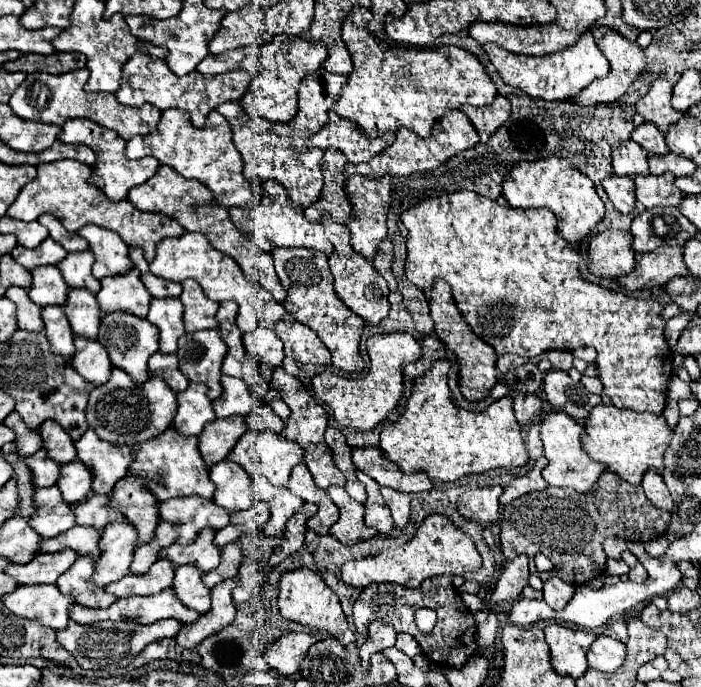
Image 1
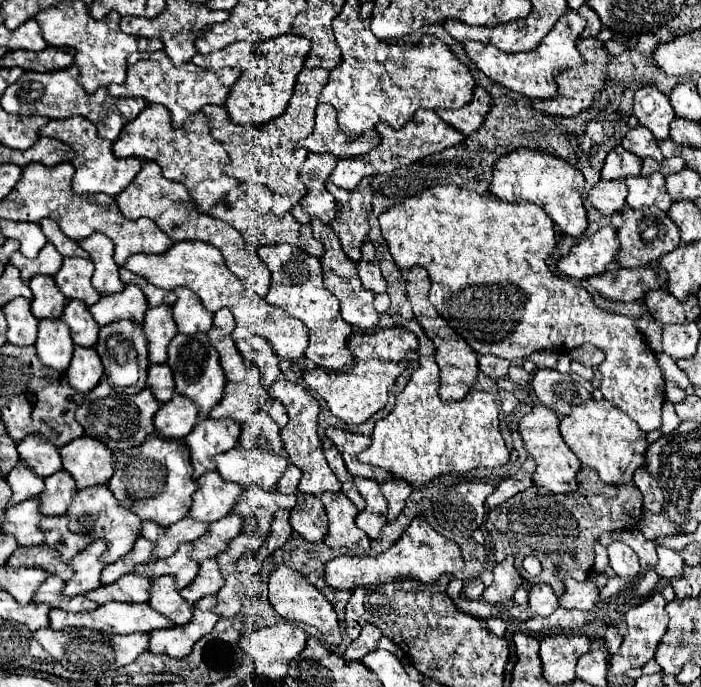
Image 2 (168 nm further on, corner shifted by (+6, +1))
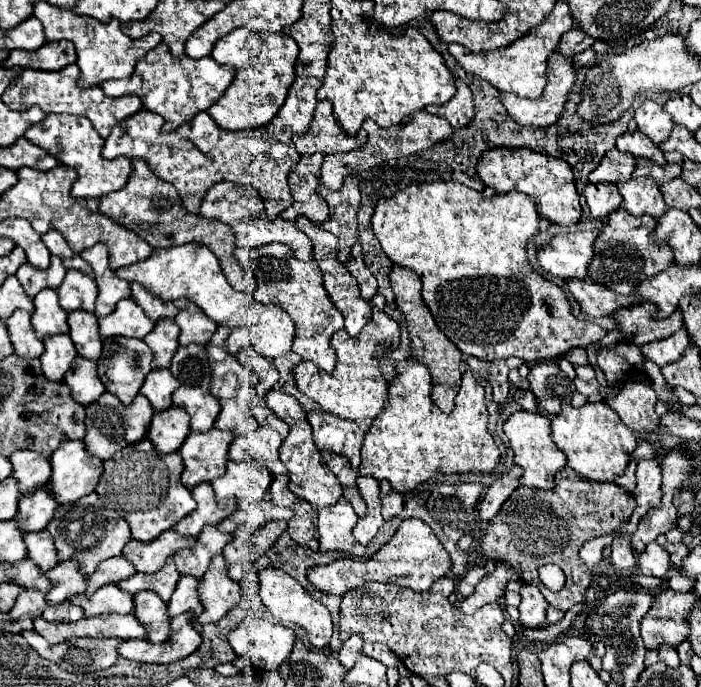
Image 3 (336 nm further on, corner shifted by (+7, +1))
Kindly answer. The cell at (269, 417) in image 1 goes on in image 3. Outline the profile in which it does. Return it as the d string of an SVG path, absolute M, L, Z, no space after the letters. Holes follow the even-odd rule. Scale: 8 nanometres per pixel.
M260 426L258 430L246 434L246 436L236 436L232 446L230 446L230 460L242 462L242 460L256 460L262 466L266 466L272 474L282 474L286 472L286 466L278 458L278 448L280 448L280 434L274 432L272 428Z

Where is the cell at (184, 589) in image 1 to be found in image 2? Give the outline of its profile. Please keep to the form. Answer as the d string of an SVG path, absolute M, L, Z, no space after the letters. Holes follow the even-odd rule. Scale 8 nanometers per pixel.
M161 576L151 582L147 604L165 618L169 618L175 626L183 626L191 620L193 606L179 596L175 580L171 580L171 576Z

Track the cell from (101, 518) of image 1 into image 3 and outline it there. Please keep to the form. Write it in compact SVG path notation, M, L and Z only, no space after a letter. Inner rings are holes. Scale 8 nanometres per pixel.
M46 530L24 534L24 542L28 546L28 558L34 560L42 570L50 570L58 564L54 538Z

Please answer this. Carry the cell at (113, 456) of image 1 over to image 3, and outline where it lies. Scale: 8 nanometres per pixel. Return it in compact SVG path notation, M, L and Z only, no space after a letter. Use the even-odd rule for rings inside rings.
M62 442L50 456L52 476L48 480L60 504L72 504L74 500L94 492L98 478L102 476L102 460L86 452L86 442Z

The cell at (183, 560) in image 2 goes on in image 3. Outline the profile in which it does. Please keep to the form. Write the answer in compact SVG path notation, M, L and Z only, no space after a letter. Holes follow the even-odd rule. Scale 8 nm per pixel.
M170 556L170 560L166 560L166 564L158 572L154 572L154 574L138 572L138 574L122 580L118 586L126 592L132 592L132 594L136 594L140 590L154 590L154 592L158 592L158 596L164 602L168 602L174 588L176 588L178 578L180 578L180 572L174 568L174 560Z

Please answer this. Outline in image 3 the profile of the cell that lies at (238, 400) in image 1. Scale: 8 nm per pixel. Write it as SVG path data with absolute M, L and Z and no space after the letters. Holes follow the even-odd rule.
M220 398L220 406L222 406L222 410L214 422L216 428L230 430L234 434L246 434L246 432L252 432L254 428L258 428L258 422L254 420L254 416L248 412L248 408L242 402L238 402L234 398L230 398L230 400Z

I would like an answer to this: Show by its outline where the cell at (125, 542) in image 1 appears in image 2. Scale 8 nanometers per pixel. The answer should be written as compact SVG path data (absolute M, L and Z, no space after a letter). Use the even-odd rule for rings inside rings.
M99 540L91 542L83 552L79 552L79 556L75 556L69 562L69 566L75 574L63 588L65 596L79 596L79 594L85 594L85 592L101 586L99 576L105 566L101 564L99 556L103 554L103 550L105 550L103 542L99 542Z

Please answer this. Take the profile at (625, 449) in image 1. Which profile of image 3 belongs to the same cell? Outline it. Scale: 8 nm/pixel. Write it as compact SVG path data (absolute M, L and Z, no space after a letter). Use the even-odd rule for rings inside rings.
M588 402L580 408L562 404L562 412L552 420L552 440L566 454L572 470L598 482L612 482L616 476L622 476L636 448L634 432L620 422L606 402Z

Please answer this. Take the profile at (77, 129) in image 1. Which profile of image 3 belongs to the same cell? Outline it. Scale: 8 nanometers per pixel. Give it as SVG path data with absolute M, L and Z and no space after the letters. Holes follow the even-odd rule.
M48 114L40 124L30 126L26 130L26 138L34 142L36 146L44 148L52 156L56 156L62 164L72 166L78 174L74 186L72 186L72 196L80 198L100 198L110 192L116 192L126 186L128 176L132 172L132 160L130 158L116 158L116 160L106 160L102 158L102 148L104 140L94 132L90 120L84 116L70 116L70 114Z

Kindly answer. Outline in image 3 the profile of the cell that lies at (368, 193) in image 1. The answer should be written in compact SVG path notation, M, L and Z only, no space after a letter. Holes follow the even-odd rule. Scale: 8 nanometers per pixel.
M346 176L344 186L336 192L320 184L318 194L322 194L322 198L330 206L330 216L322 224L322 228L338 238L340 242L338 260L346 264L346 260L350 258L350 248L358 242L358 224L356 224L356 212L360 210L358 178Z

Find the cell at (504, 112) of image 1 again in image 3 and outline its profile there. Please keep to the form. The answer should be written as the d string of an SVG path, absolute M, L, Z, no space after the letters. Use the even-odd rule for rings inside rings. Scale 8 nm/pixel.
M456 78L456 88L458 88L458 92L454 94L454 98L450 102L446 102L442 106L428 106L426 112L442 116L454 128L464 128L474 118L474 100L472 100L470 88L464 82L460 82L460 78Z

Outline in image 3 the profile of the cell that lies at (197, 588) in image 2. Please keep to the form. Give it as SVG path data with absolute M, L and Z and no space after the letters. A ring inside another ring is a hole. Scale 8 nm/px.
M182 576L178 580L174 596L168 602L170 616L184 614L184 612L194 612L198 616L202 612L202 602L198 600L198 584L200 584L200 578L194 578L194 576Z

